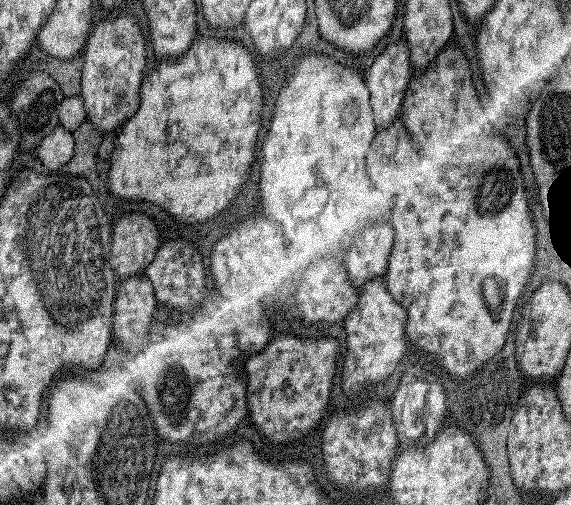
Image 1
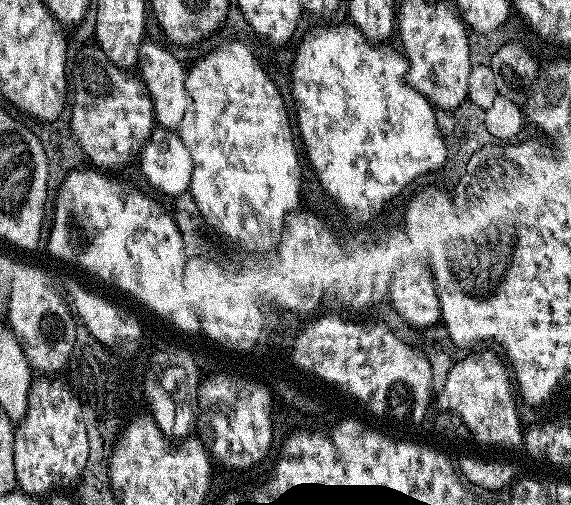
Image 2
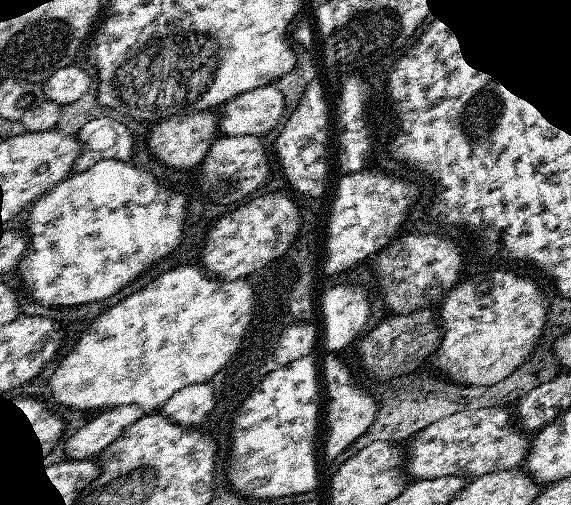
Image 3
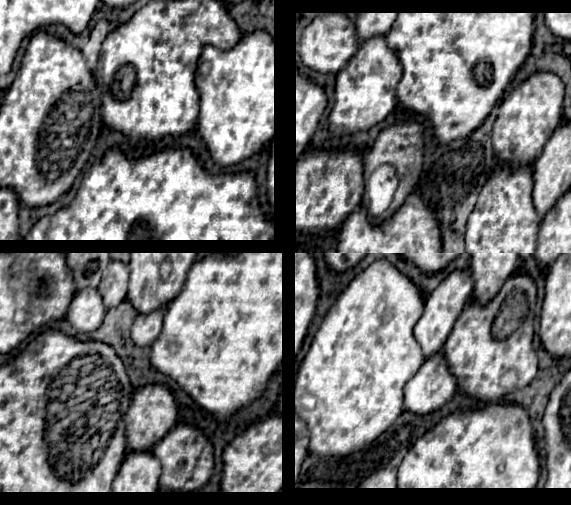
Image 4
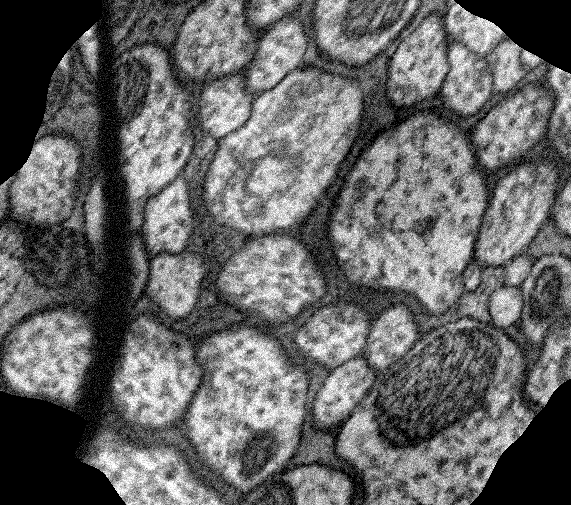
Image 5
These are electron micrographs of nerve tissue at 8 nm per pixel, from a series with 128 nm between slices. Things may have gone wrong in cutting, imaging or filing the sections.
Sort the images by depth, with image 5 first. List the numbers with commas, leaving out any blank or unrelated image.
5, 1, 2, 4, 3

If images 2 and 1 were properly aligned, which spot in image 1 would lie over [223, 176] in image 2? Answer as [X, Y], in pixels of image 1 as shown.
[334, 163]

